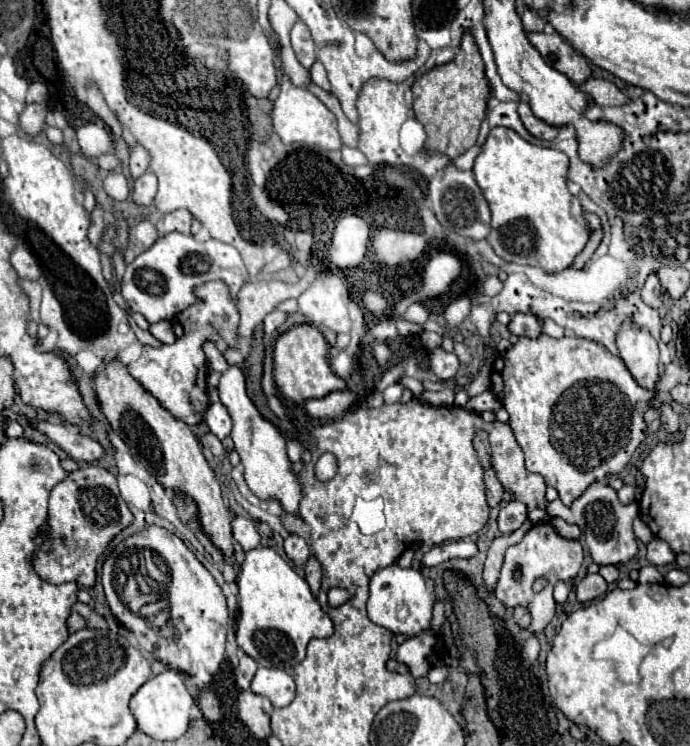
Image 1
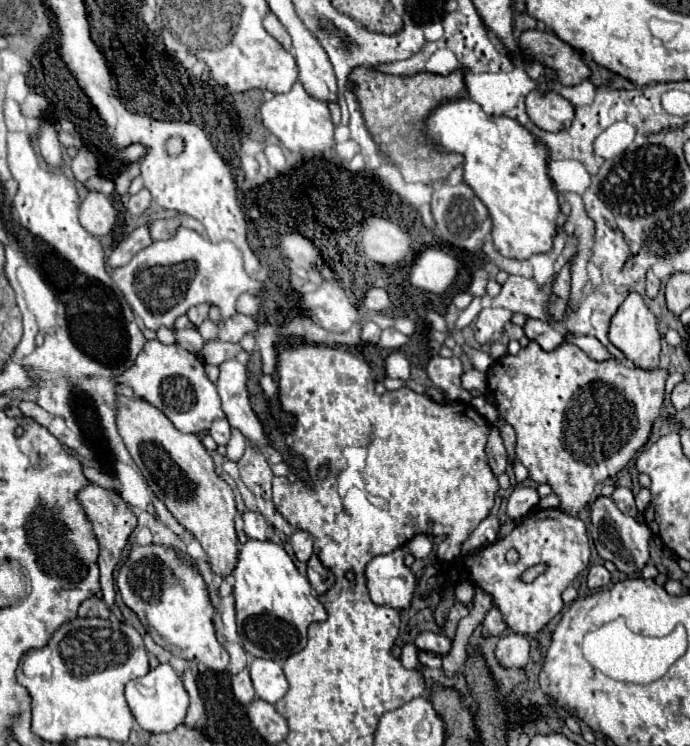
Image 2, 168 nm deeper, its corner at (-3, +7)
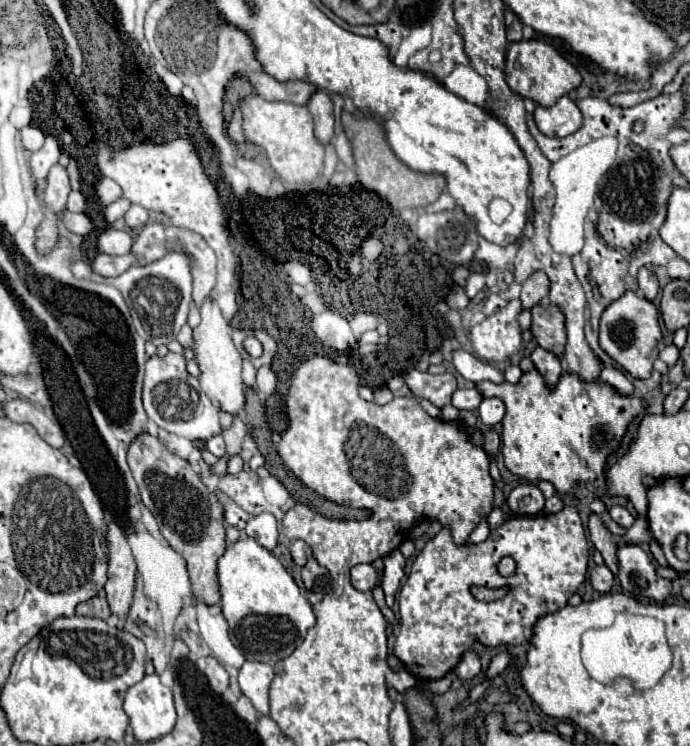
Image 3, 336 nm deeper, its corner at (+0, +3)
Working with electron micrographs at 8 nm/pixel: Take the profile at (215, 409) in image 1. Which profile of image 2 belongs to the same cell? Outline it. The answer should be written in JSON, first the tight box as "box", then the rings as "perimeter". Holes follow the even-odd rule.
{"box":[210,418,230,446],"perimeter":[[[226,418],[216,420],[216,422],[212,424],[212,428],[210,428],[210,436],[214,438],[214,442],[216,442],[218,446],[226,446],[228,440],[230,440],[230,424],[228,424],[228,420],[226,420]]]}

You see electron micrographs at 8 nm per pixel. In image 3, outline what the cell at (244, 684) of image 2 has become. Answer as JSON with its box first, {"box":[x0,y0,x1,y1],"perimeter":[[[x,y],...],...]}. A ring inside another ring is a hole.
{"box":[233,694,259,724],"perimeter":[[[243,694],[239,696],[239,700],[235,702],[235,706],[233,706],[233,708],[235,708],[237,716],[241,716],[243,720],[247,720],[249,724],[251,724],[251,722],[255,722],[255,720],[257,720],[257,716],[259,716],[259,714],[257,714],[257,710],[253,708],[251,700],[249,700],[247,696],[243,696]]]}

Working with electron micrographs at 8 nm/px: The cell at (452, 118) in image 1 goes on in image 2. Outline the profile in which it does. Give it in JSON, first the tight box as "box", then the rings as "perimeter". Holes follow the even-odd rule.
{"box":[348,66,464,184],"perimeter":[[[364,66],[354,68],[348,76],[348,84],[352,86],[364,124],[376,140],[380,152],[398,166],[400,174],[406,182],[420,182],[420,184],[434,184],[438,180],[446,180],[448,174],[464,162],[460,154],[440,154],[432,144],[424,140],[422,126],[426,116],[444,100],[444,98],[458,98],[464,96],[464,78],[462,70],[450,76],[436,76],[436,74],[416,74],[416,76],[392,76],[382,72],[366,70]]]}

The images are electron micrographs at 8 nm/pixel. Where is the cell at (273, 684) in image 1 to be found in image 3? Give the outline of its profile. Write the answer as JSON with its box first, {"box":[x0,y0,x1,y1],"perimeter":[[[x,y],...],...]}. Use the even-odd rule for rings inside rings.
{"box":[239,662,275,714],"perimeter":[[[245,662],[239,670],[241,692],[253,702],[259,714],[269,712],[269,686],[275,678],[275,670],[263,662]]]}

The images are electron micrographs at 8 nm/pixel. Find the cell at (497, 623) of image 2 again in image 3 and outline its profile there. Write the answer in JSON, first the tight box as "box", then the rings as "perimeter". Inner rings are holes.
{"box":[455,648,481,680],"perimeter":[[[471,648],[471,650],[467,650],[467,652],[463,654],[461,662],[459,662],[457,668],[455,668],[455,674],[457,674],[461,680],[471,680],[471,678],[475,678],[479,672],[481,672],[479,654]]]}

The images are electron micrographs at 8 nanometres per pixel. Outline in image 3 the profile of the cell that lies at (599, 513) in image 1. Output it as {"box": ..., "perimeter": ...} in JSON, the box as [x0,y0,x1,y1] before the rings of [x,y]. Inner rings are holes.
{"box":[617,544,672,602],"perimeter":[[[619,544],[617,546],[617,564],[619,564],[619,582],[627,594],[639,600],[661,602],[672,590],[672,582],[659,578],[651,556],[637,544]]]}

